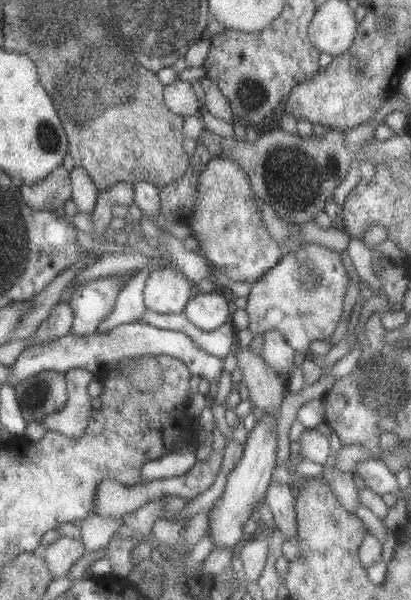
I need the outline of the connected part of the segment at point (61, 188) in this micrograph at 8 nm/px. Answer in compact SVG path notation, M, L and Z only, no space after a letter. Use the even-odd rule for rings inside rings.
M62 166L55 168L46 178L20 188L22 202L34 211L56 211L70 197L68 173Z

